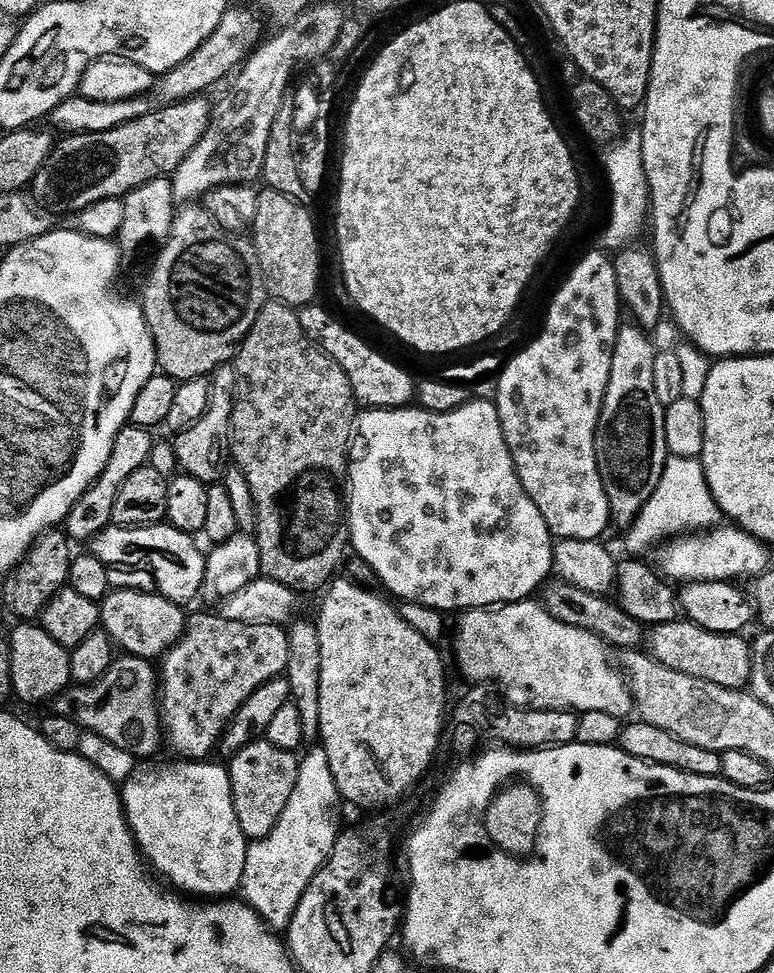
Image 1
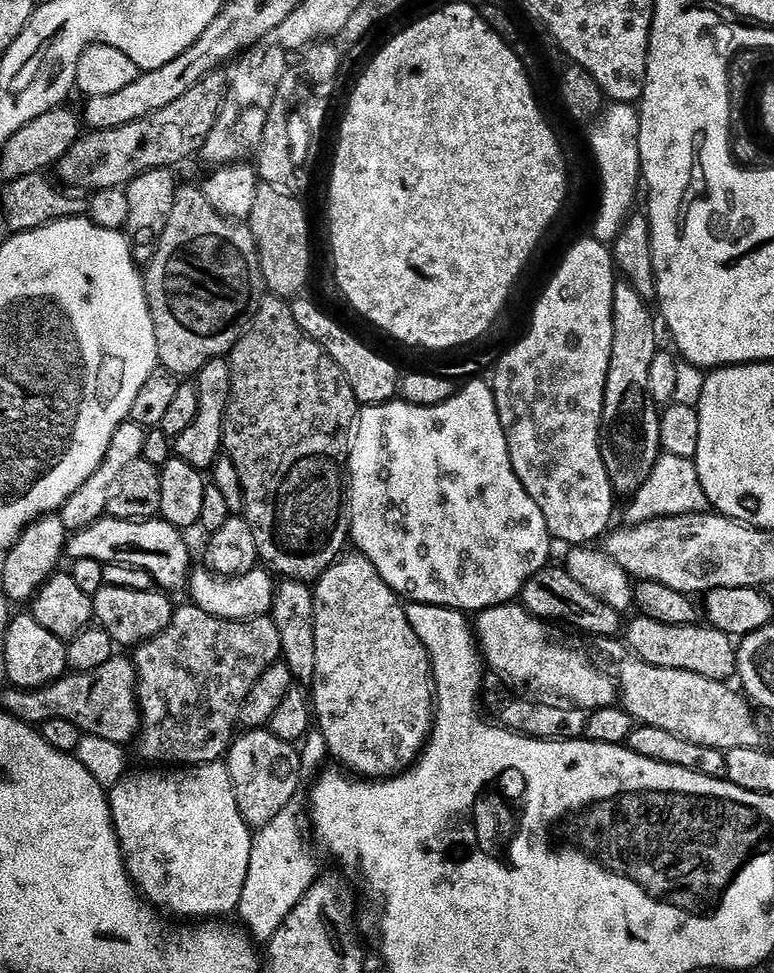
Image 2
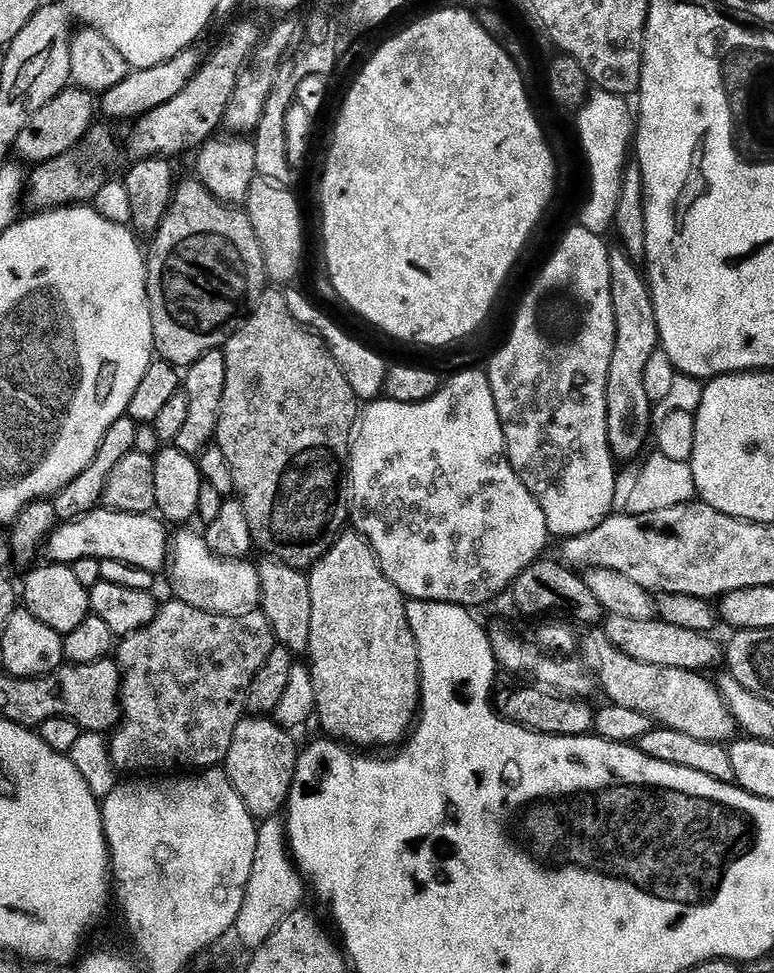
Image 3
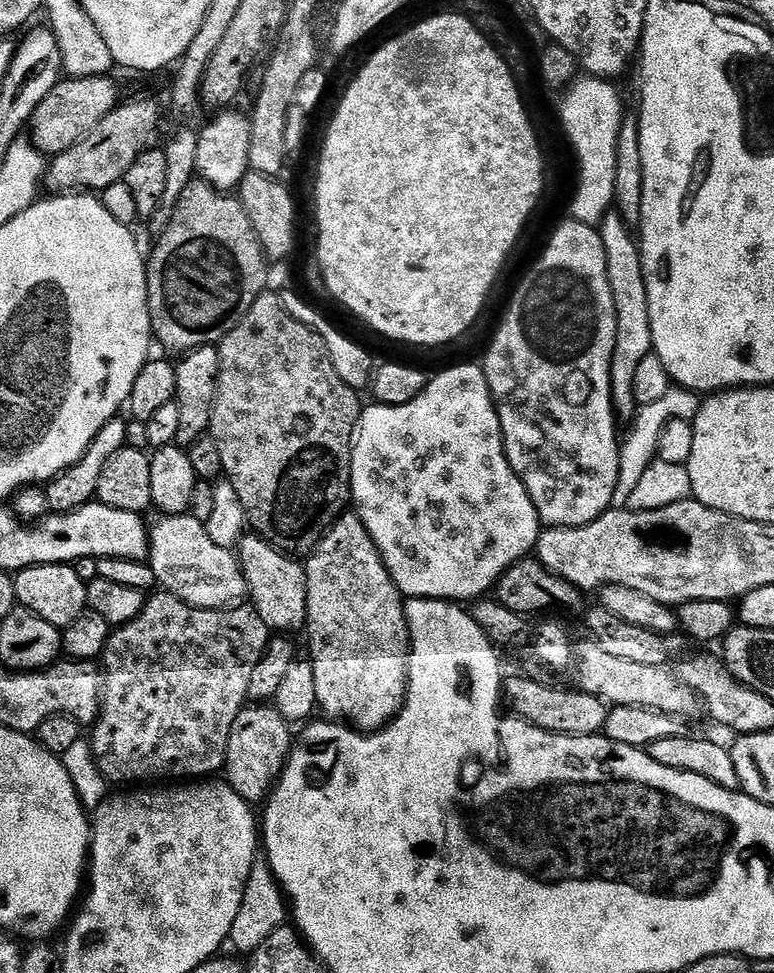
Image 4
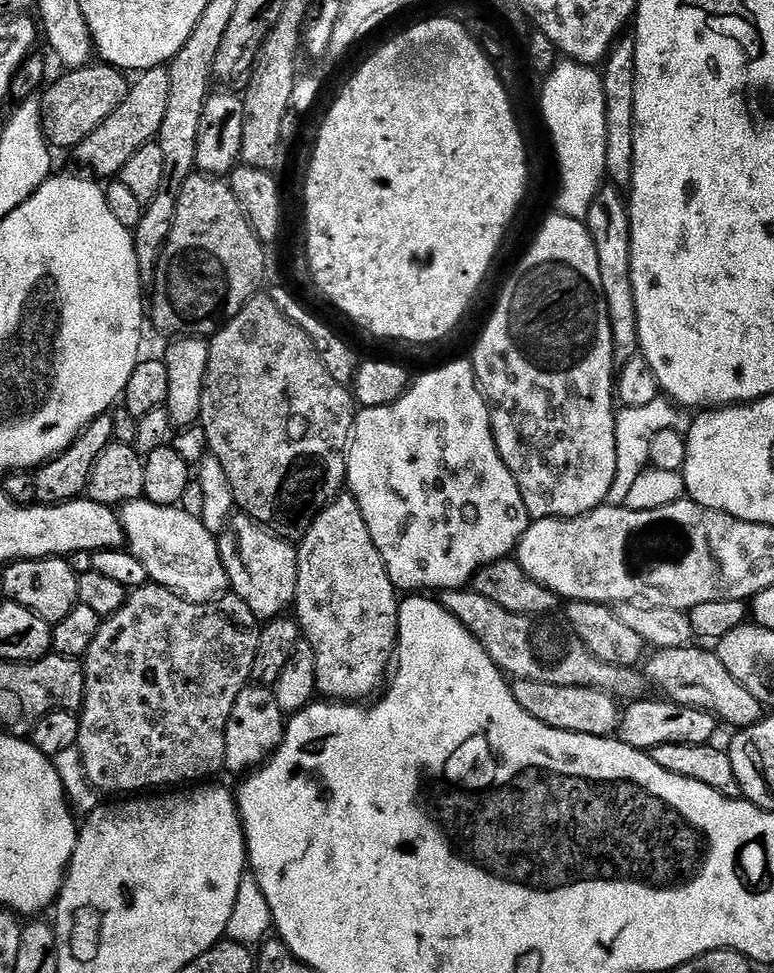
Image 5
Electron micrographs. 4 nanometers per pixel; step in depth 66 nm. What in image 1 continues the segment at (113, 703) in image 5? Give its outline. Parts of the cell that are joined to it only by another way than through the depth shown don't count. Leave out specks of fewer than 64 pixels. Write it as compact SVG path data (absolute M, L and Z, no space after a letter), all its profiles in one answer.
M222 614L216 616L192 616L187 621L187 628L184 635L180 637L167 652L162 656L158 664L158 703L160 705L160 718L162 721L162 732L166 737L166 744L173 748L177 757L185 760L203 760L207 761L208 756L213 751L217 751L220 743L220 737L224 735L226 726L234 718L234 714L242 706L242 702L246 702L246 698L250 698L250 694L254 694L254 690L258 690L258 686L262 686L266 682L273 680L275 676L285 675L288 671L288 659L290 658L290 642L288 641L287 631L278 624L247 624L246 622L238 622L237 620L227 620Z

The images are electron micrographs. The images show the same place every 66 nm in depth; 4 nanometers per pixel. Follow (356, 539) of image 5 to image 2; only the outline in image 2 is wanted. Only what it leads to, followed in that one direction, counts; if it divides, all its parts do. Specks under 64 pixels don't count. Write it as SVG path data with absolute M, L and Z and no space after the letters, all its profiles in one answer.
M341 555L314 584L314 651L318 654L316 678L310 688L314 720L326 738L331 759L341 760L349 773L360 778L398 776L415 764L432 734L436 707L432 658L410 626L405 601L380 577L367 556L348 555Z

